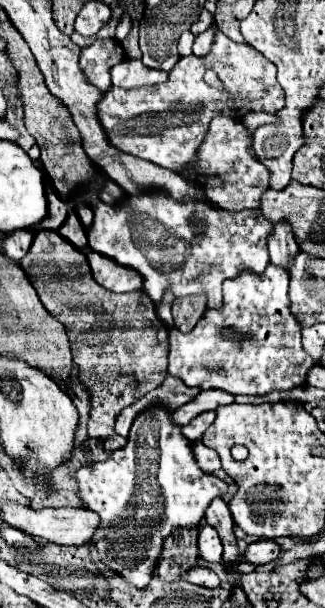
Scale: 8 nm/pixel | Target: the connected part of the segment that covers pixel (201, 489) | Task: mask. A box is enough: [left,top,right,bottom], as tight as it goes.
[75,407,227,565]

